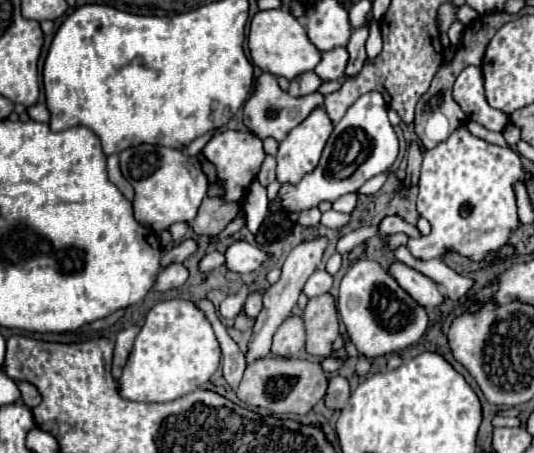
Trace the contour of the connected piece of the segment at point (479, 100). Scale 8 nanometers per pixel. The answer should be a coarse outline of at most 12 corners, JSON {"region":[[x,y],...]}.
{"region":[[466,66],[452,94],[466,118],[502,132],[508,114],[488,106],[482,70]]}

